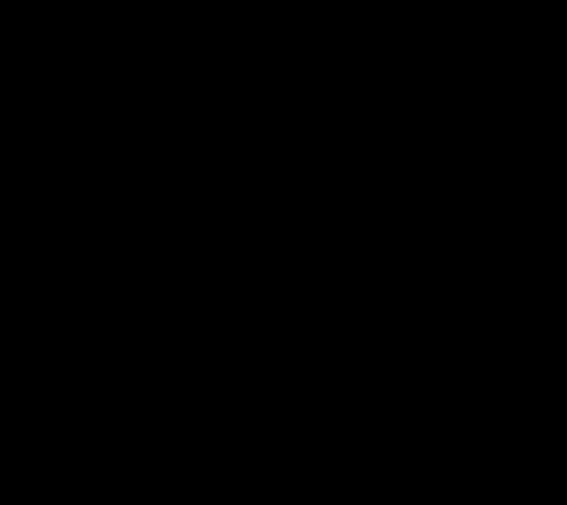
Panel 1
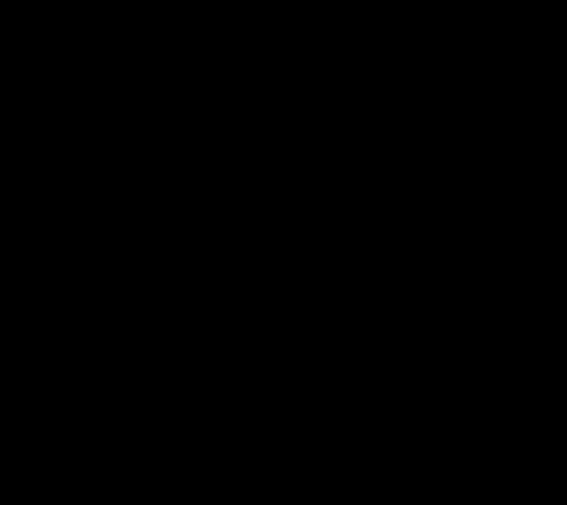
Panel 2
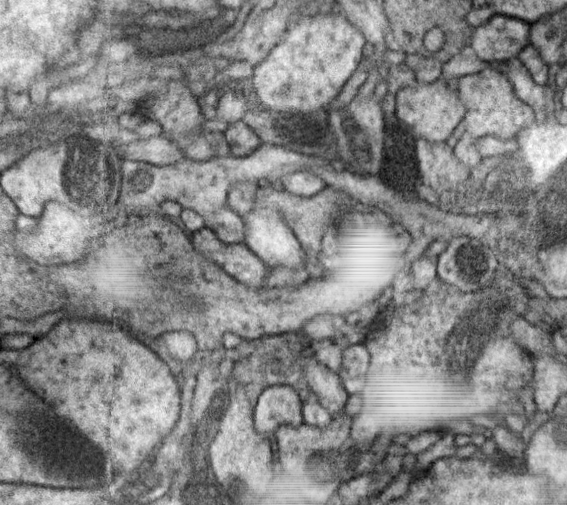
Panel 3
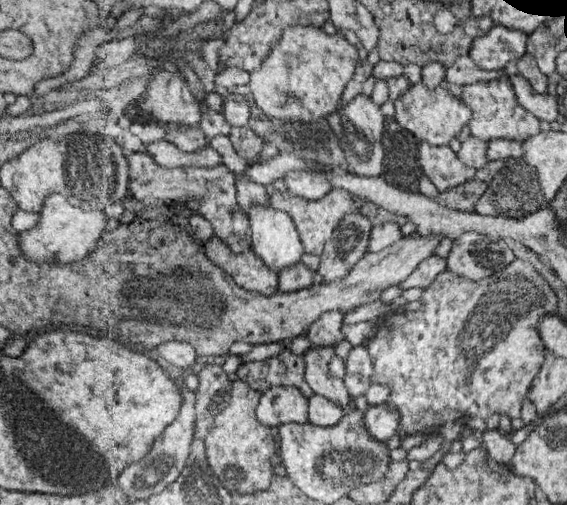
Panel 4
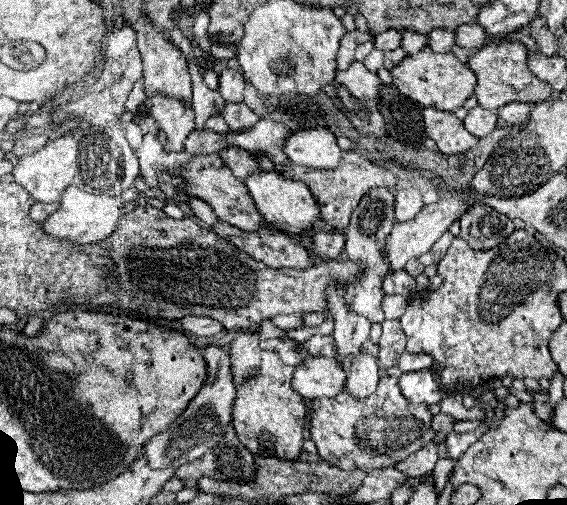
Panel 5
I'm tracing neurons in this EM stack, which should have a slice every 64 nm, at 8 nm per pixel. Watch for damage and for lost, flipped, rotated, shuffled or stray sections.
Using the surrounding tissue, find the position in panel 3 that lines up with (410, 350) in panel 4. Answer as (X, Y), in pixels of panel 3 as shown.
(405, 351)

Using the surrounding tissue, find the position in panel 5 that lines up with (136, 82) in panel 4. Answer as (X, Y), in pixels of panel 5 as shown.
(139, 71)

